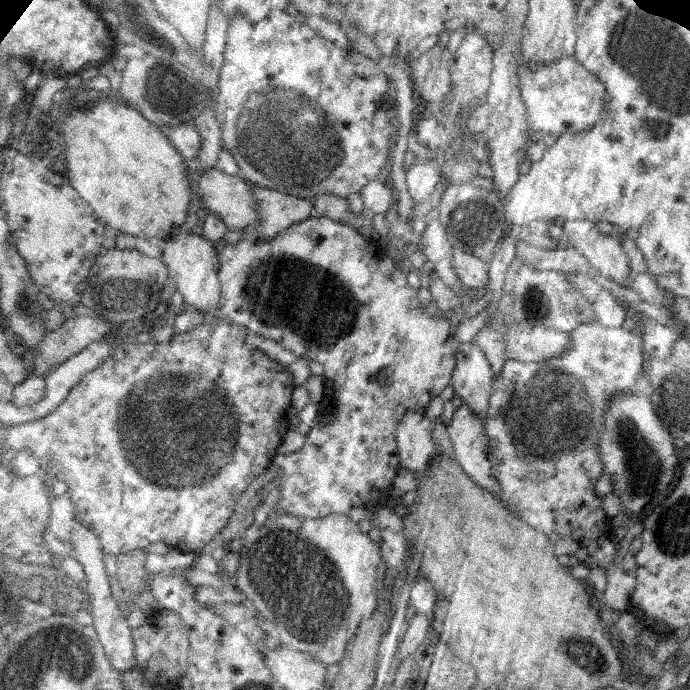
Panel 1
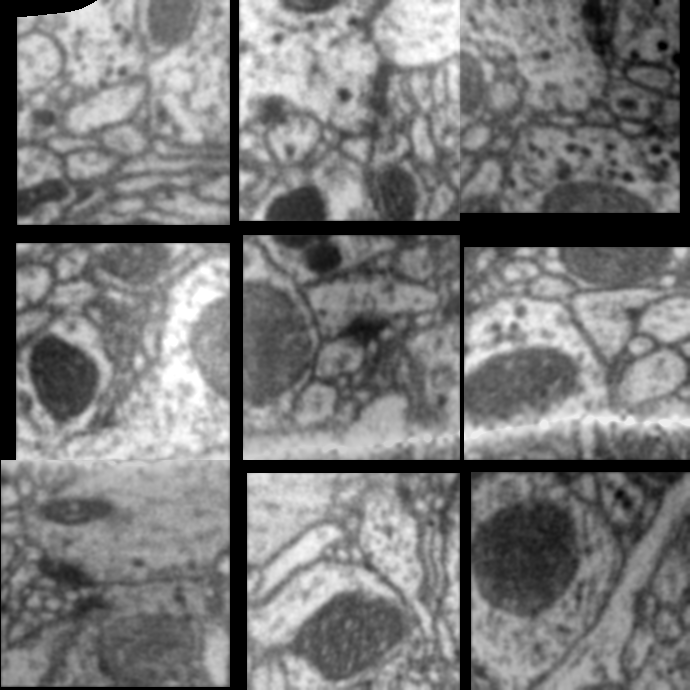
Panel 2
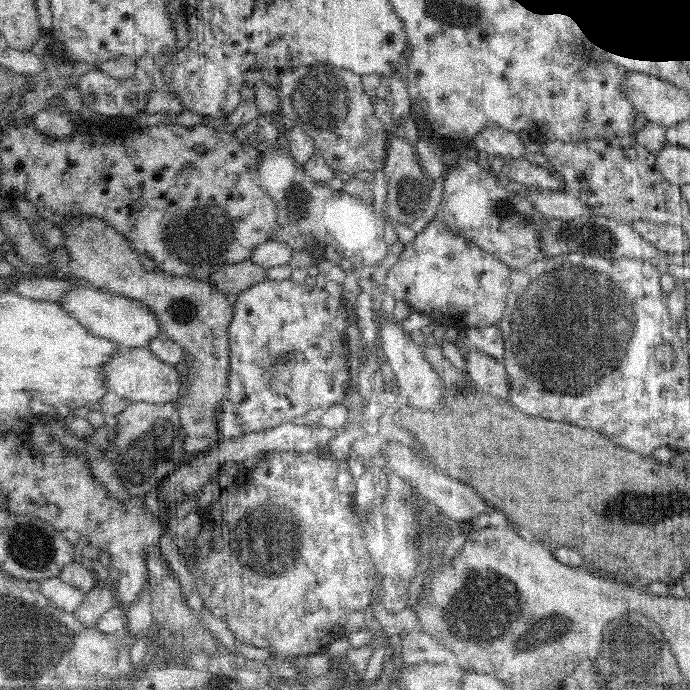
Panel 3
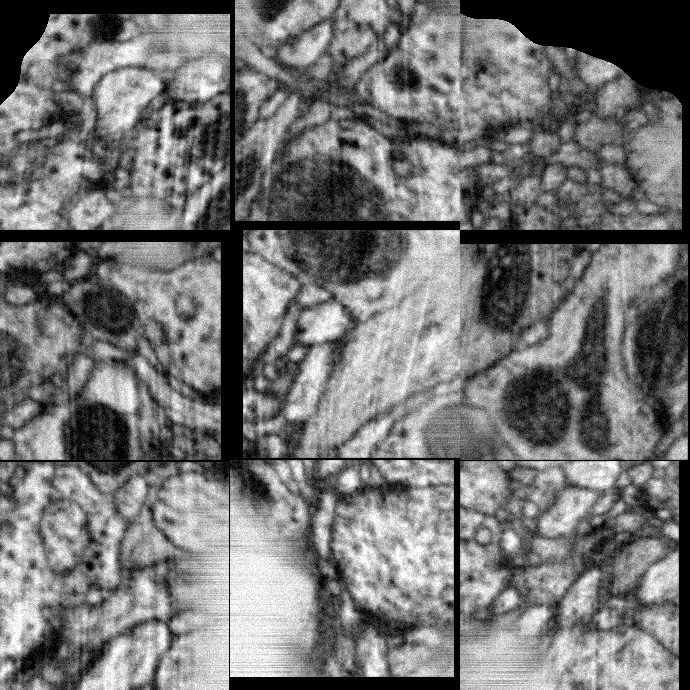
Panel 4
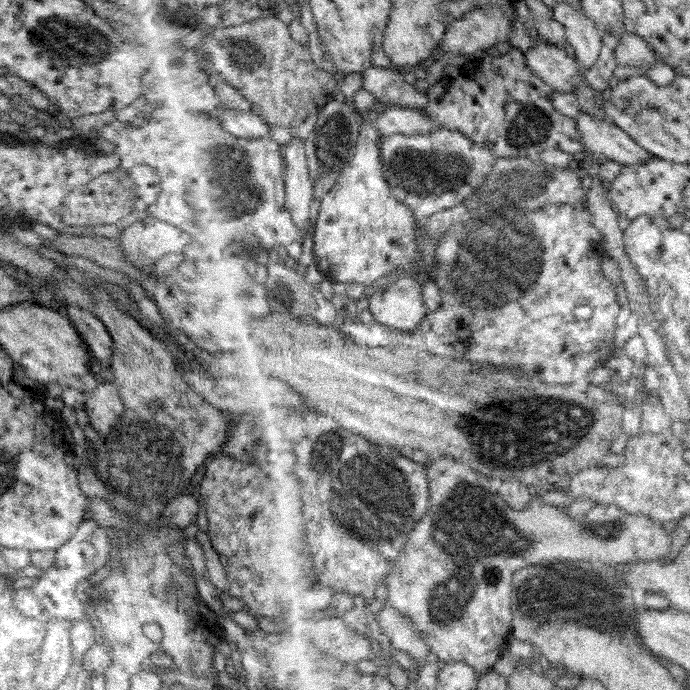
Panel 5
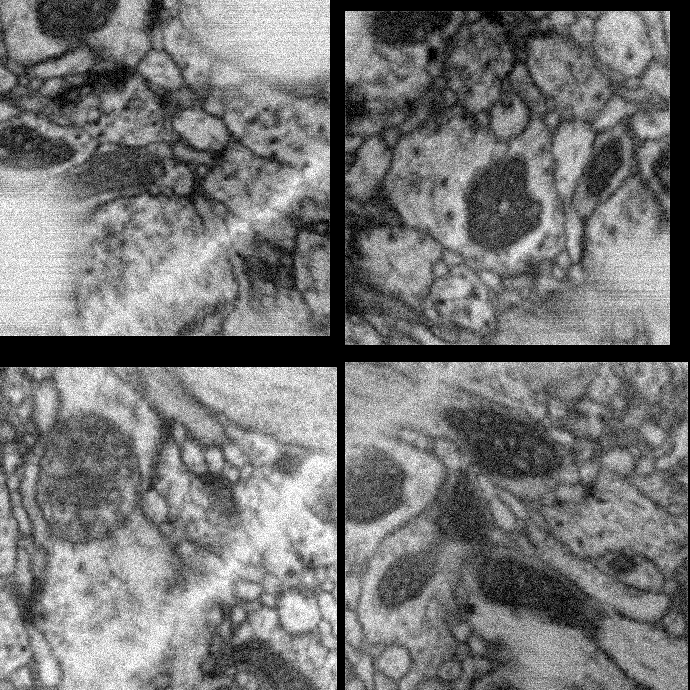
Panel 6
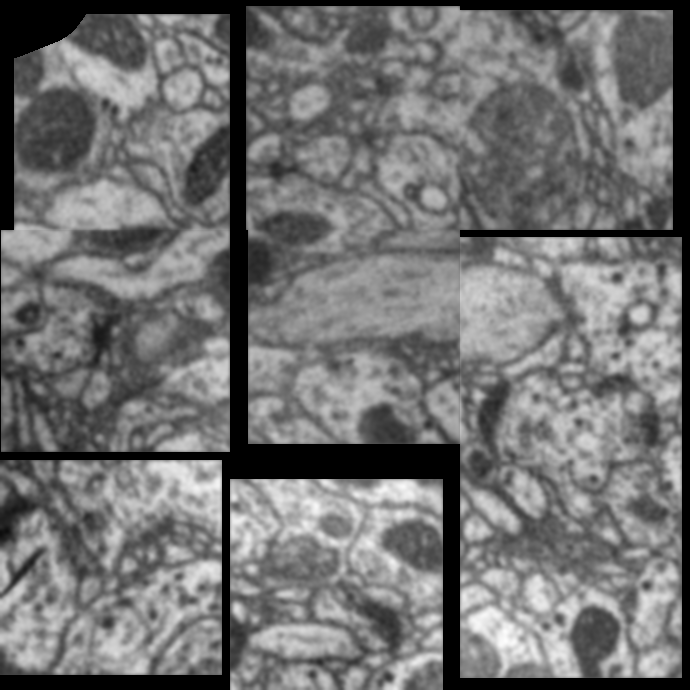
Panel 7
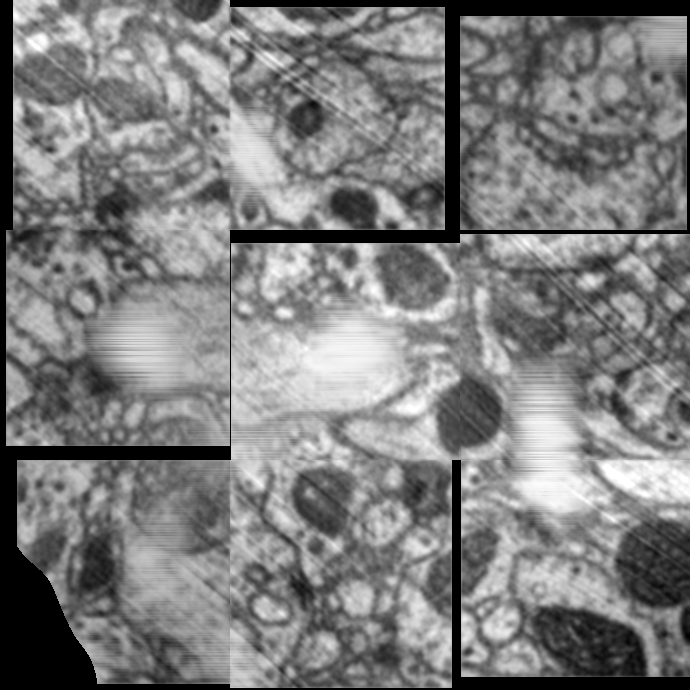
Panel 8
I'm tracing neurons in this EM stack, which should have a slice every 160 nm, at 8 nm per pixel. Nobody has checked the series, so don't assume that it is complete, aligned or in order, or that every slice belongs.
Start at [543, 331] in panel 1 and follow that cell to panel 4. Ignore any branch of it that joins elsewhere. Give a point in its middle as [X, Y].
[254, 292]

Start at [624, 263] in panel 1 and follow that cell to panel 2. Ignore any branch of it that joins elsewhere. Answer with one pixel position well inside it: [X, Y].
[293, 139]

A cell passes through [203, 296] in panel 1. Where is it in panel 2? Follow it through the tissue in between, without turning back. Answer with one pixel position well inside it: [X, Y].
[657, 373]

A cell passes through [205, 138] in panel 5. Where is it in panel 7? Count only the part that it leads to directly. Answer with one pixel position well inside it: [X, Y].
[541, 432]

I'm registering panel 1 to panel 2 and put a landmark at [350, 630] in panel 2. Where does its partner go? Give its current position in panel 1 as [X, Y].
[305, 588]

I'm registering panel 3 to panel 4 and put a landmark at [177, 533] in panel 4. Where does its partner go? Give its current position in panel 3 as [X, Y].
[233, 312]

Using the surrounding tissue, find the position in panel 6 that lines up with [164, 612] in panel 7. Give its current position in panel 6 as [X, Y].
[267, 183]

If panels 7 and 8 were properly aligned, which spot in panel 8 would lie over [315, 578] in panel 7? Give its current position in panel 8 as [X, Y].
[438, 101]

